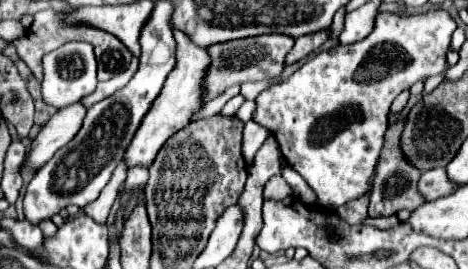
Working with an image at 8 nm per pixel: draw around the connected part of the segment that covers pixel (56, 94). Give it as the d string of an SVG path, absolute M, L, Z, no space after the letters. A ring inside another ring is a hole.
M67 42L57 50L51 50L41 60L43 66L43 100L55 108L65 108L91 94L97 86L97 62L93 46L87 42Z

